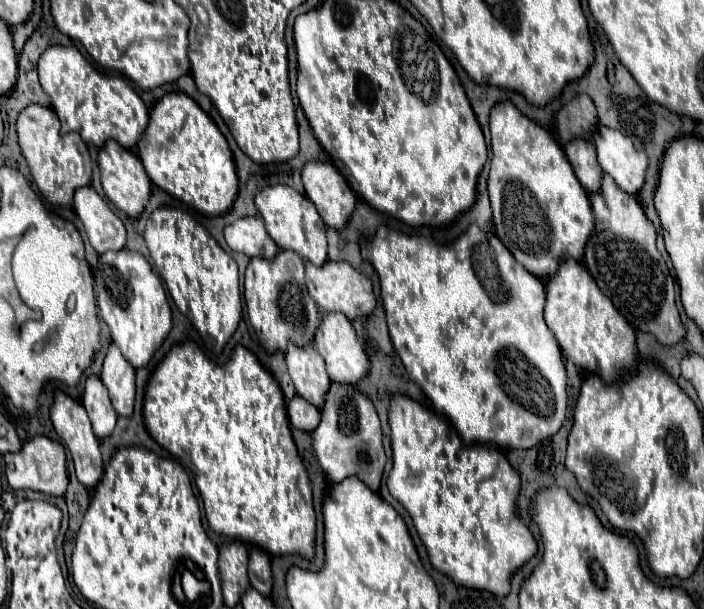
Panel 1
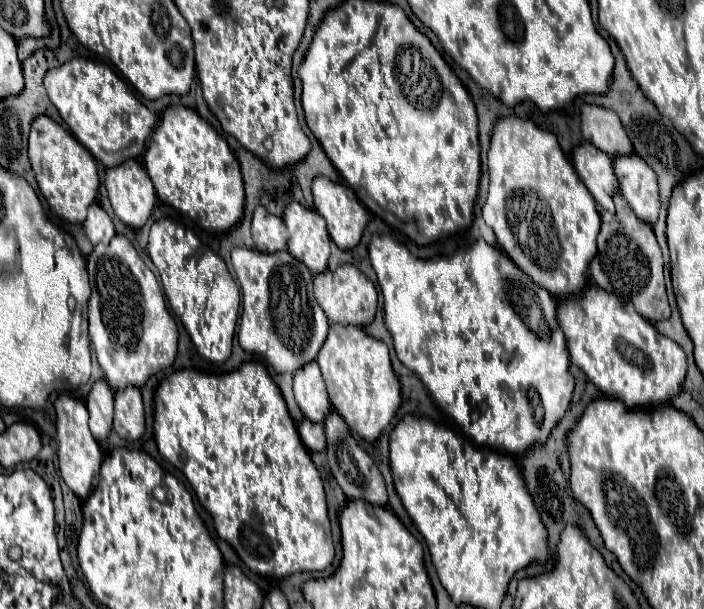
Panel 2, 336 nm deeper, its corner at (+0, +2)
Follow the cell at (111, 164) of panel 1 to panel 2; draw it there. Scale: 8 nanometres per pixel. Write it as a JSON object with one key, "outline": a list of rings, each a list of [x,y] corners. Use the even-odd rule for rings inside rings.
{"outline":[[[124,160],[120,166],[114,166],[114,168],[108,168],[106,170],[106,178],[104,178],[104,186],[108,190],[108,198],[110,198],[110,204],[116,212],[116,216],[130,228],[134,230],[140,230],[146,220],[150,218],[154,206],[156,206],[156,190],[154,190],[154,184],[150,180],[150,176],[146,174],[144,166],[138,162],[138,160]]]}

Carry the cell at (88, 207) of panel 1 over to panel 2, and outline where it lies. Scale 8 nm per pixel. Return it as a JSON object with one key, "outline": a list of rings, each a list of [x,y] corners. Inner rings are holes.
{"outline":[[[96,202],[88,208],[88,218],[84,220],[84,232],[92,244],[98,244],[98,242],[108,244],[116,234],[110,216]]]}

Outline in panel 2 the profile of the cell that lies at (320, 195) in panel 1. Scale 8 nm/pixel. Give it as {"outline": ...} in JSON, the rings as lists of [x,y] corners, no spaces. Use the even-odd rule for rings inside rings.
{"outline":[[[320,176],[320,178],[314,178],[314,182],[312,182],[312,196],[314,196],[316,212],[322,214],[322,218],[328,224],[330,238],[336,242],[338,248],[352,250],[360,242],[364,226],[370,220],[368,210],[358,202],[358,198],[354,196],[354,190],[346,184],[338,184],[338,182],[332,182],[332,180]]]}

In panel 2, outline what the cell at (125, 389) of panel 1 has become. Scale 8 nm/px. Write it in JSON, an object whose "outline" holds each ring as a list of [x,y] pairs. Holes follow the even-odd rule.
{"outline":[[[124,388],[122,392],[116,392],[114,430],[128,442],[134,442],[144,434],[144,408],[138,388]]]}

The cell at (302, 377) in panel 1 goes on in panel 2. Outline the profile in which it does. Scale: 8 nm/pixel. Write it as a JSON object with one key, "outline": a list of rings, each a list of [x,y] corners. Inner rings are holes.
{"outline":[[[316,362],[302,366],[294,374],[294,398],[302,414],[312,422],[324,422],[332,412],[332,404],[326,394],[326,386]]]}

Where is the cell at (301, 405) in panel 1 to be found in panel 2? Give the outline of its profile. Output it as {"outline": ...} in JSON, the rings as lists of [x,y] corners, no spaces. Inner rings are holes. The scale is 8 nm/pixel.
{"outline":[[[302,420],[298,424],[298,434],[304,442],[304,446],[310,452],[324,452],[326,450],[326,434],[324,434],[324,424],[314,424],[310,420]]]}

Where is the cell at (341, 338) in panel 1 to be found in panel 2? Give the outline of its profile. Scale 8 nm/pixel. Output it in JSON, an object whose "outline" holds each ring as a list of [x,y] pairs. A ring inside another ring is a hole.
{"outline":[[[332,324],[328,338],[324,342],[324,346],[318,352],[316,358],[320,370],[322,370],[322,378],[326,382],[326,390],[328,390],[328,398],[332,402],[332,408],[344,416],[350,432],[356,432],[358,436],[362,436],[366,442],[374,442],[380,438],[380,434],[384,432],[384,428],[388,426],[388,422],[394,418],[396,410],[402,404],[402,392],[400,392],[400,382],[398,376],[392,370],[390,364],[390,356],[388,356],[388,348],[382,340],[368,336],[362,328],[358,326],[342,326],[342,324]]]}

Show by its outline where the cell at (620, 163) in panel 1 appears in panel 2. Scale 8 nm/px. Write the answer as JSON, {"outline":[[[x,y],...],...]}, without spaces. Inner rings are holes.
{"outline":[[[630,154],[616,156],[614,170],[620,182],[620,194],[626,198],[634,214],[646,224],[654,224],[658,218],[660,196],[652,168],[638,154]]]}

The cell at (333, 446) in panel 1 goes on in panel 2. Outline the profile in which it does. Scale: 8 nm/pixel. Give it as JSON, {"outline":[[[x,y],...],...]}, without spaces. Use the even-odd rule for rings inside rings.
{"outline":[[[332,410],[332,414],[326,418],[324,422],[324,430],[326,430],[326,438],[328,438],[328,462],[330,462],[330,470],[336,478],[336,482],[340,484],[342,492],[348,496],[348,500],[366,500],[368,504],[374,506],[386,506],[388,502],[388,492],[386,492],[386,484],[382,474],[378,472],[378,468],[374,468],[374,462],[370,460],[370,456],[356,444],[356,440],[352,438],[344,418]]]}

